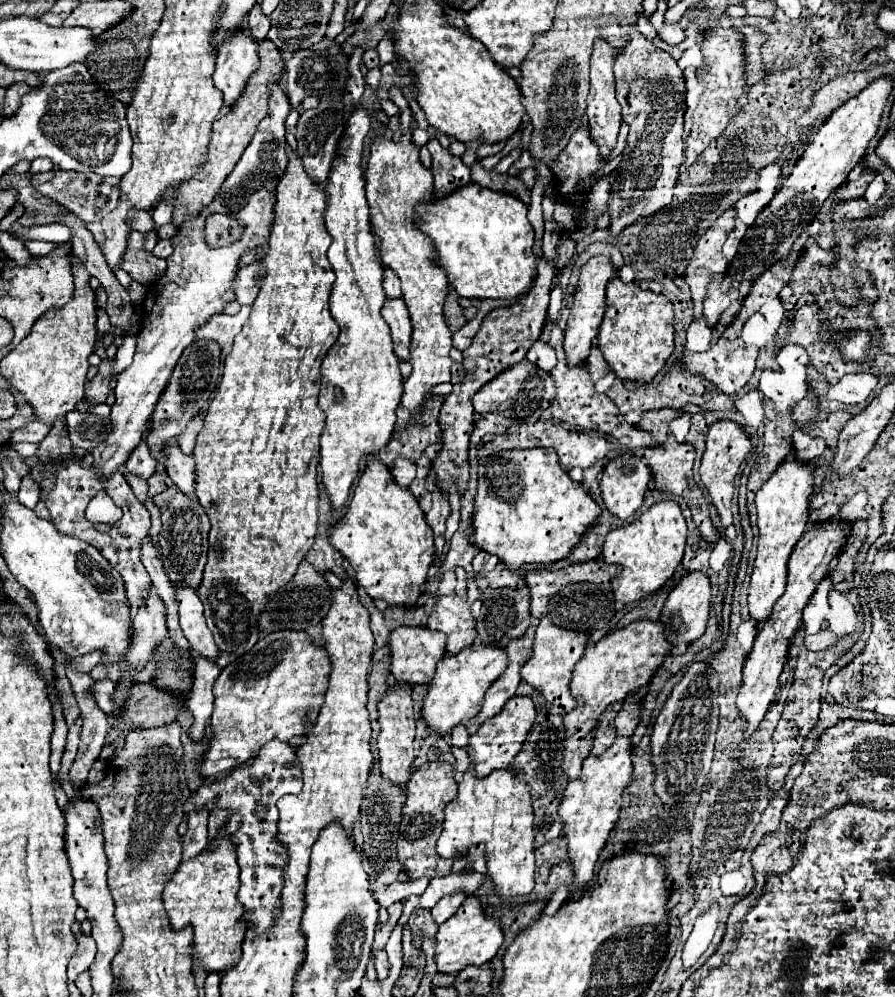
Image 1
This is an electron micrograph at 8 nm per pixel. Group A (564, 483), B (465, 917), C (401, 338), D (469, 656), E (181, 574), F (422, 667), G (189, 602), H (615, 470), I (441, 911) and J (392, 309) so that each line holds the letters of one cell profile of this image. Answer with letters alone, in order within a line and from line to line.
A
B
C J
D
E
F
G
H
I

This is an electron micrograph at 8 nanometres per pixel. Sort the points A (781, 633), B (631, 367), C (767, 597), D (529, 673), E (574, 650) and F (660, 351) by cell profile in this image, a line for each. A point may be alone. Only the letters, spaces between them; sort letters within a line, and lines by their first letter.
A
B F
C
D E

